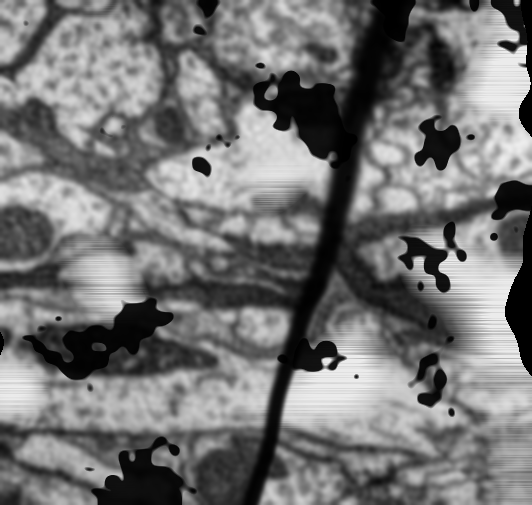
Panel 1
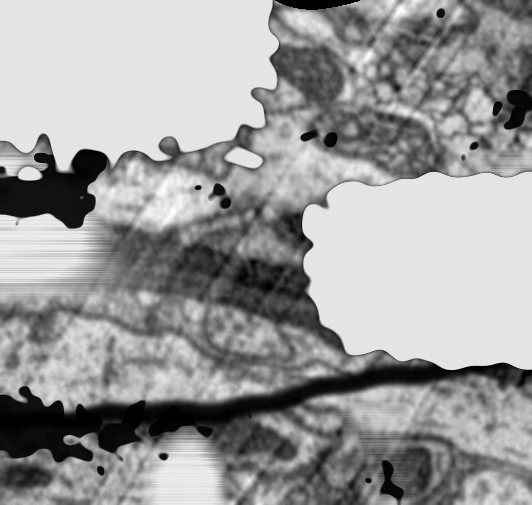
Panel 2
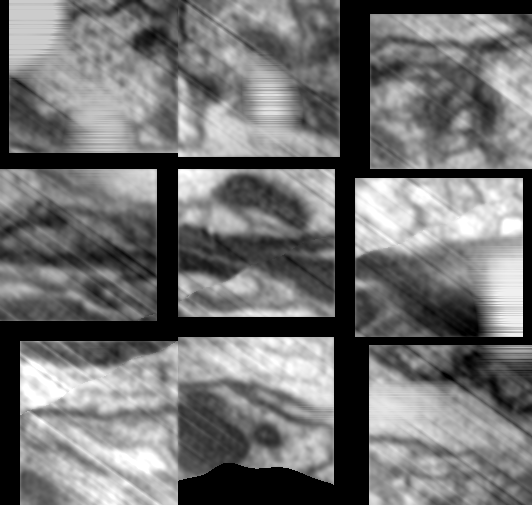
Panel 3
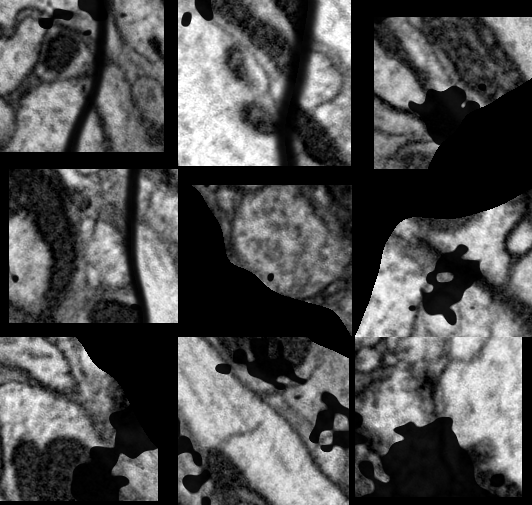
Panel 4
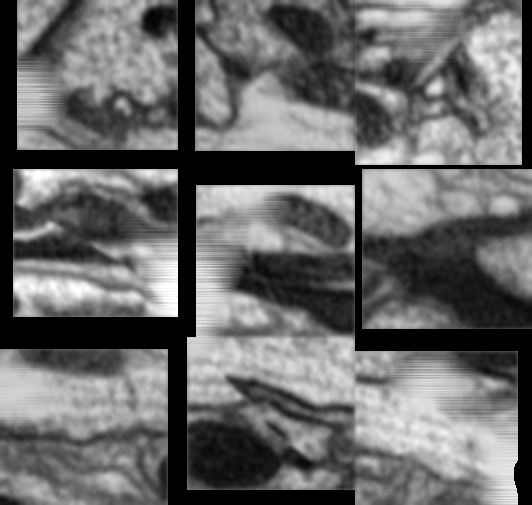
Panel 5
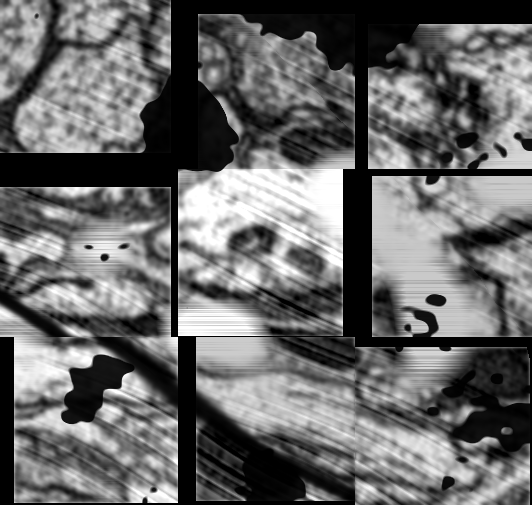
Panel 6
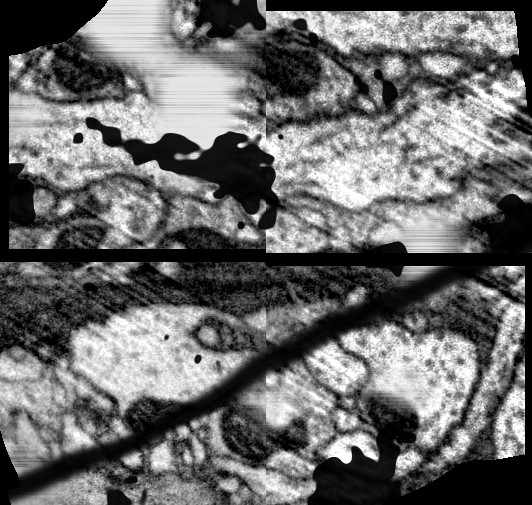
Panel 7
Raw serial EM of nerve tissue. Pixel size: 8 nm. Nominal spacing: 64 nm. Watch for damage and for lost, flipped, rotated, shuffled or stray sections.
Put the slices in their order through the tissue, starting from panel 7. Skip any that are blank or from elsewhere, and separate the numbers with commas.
7, 2, 5, 3, 1, 6, 4

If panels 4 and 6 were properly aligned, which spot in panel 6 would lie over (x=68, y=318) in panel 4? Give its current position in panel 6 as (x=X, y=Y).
(x=377, y=325)

